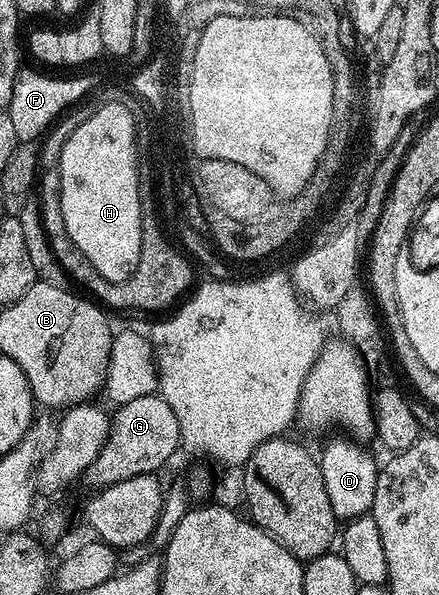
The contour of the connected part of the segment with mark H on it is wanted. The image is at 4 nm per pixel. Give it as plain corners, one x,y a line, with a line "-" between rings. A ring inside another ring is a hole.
106,101
100,109
93,111
93,115
89,115
89,119
85,119
85,123
81,123
81,127
77,127
77,131
73,131
73,135
69,135
65,147
59,153
61,211
65,214
65,227
69,231
69,239
73,239
77,251
81,251
81,255
85,255
85,259
89,259
89,263
93,263
95,270
101,275
105,275
105,279
110,281
123,281
127,279
127,273
131,273
131,269
135,271
135,257
139,259
139,244
141,244
139,205
135,205
135,165
131,165
131,117
127,117
127,114
129,114
127,108
119,109
119,105
113,104
112,101

